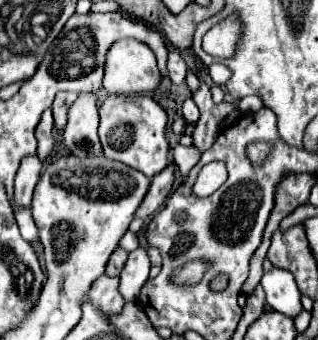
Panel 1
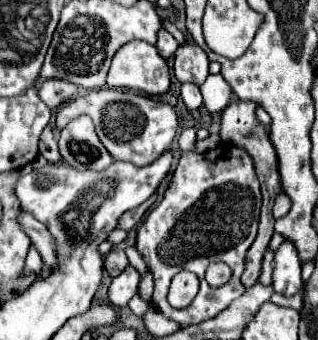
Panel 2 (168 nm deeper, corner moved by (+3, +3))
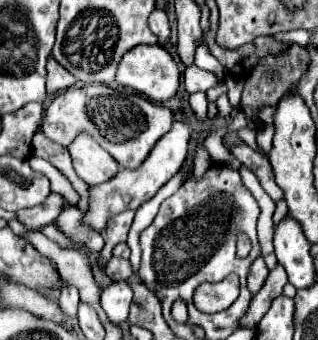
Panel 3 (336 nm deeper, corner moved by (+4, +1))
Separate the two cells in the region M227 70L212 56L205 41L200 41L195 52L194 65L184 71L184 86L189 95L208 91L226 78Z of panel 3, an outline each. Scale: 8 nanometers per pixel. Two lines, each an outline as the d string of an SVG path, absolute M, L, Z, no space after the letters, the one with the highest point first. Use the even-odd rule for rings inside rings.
M200 41L200 44L197 46L194 65L212 72L212 74L215 74L219 78L219 81L223 81L226 78L227 70L212 56L207 45L205 45L205 41Z
M196 65L186 67L184 71L184 86L189 95L208 91L213 88L219 78L210 71L198 68Z

